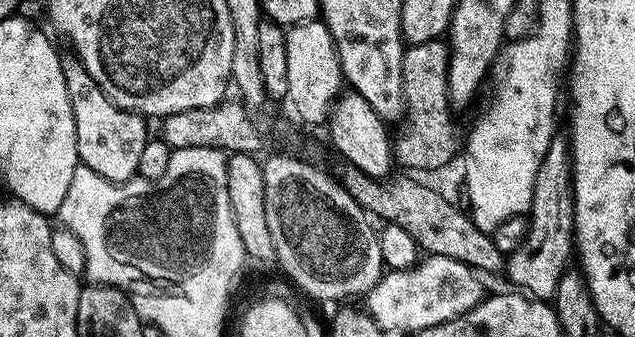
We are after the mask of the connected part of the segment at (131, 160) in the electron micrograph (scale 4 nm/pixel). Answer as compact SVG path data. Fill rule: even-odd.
M72 53L61 55L61 68L71 101L71 113L75 117L75 137L77 138L77 158L80 166L90 167L99 177L107 181L125 183L134 178L139 169L139 156L143 145L151 137L145 128L146 120L134 111L124 111L115 105L99 89L97 82L87 73L85 66Z

